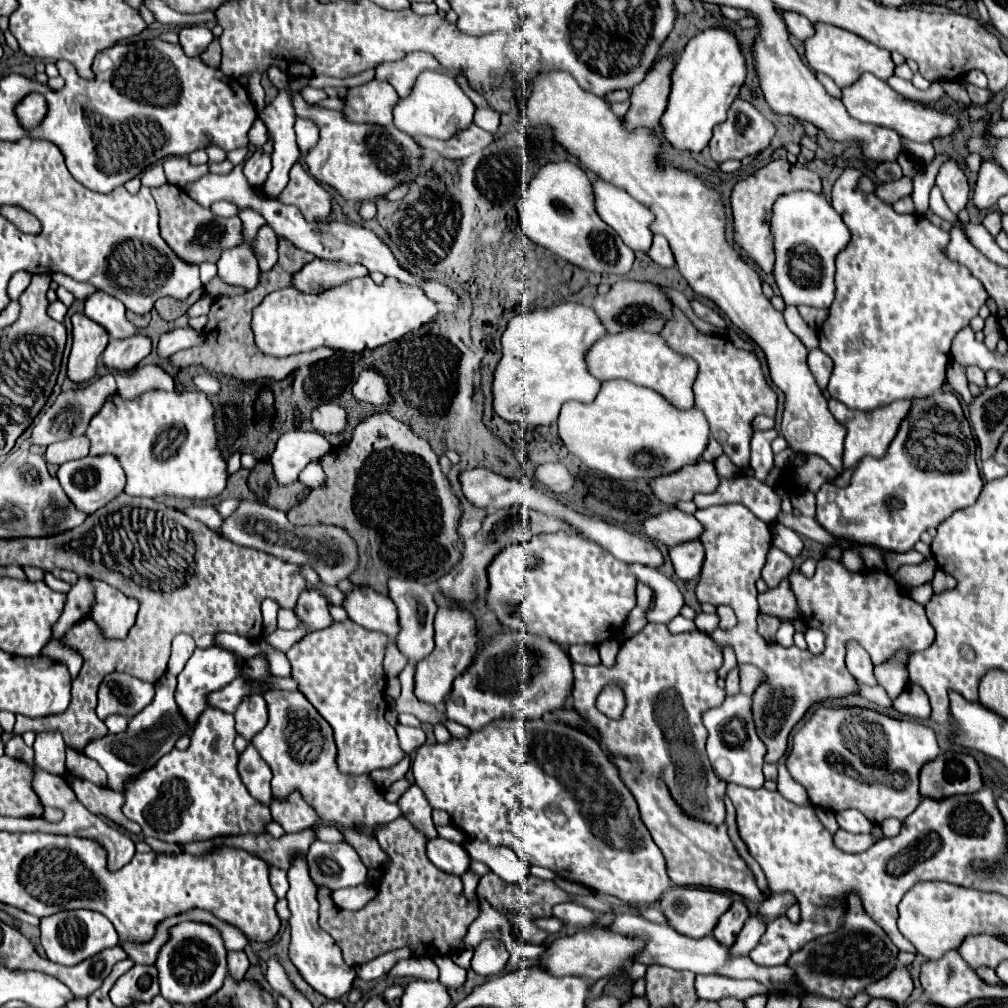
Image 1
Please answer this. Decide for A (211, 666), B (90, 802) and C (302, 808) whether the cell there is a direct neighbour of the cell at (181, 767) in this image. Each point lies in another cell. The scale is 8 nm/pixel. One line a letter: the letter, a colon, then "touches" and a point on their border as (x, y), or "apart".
A: touches (197, 719)
B: touches (128, 817)
C: touches (270, 812)

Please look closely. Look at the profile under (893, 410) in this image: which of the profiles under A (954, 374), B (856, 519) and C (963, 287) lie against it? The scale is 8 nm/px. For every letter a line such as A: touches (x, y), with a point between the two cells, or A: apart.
A: apart
B: touches (889, 442)
C: touches (870, 409)

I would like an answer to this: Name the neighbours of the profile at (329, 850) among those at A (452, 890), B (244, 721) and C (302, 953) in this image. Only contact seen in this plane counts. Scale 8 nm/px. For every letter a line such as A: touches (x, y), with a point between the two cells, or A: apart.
A: touches (325, 887)
B: apart
C: touches (310, 875)

